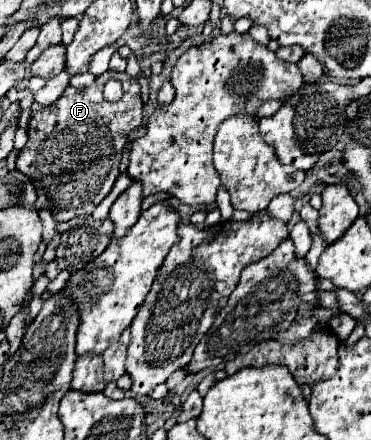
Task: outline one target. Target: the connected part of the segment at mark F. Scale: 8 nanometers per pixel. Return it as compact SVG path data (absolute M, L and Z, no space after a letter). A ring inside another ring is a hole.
M105 72L101 74L91 86L77 90L67 88L65 94L53 106L39 106L37 102L31 106L31 120L29 120L29 140L17 158L17 170L27 174L37 190L35 208L49 208L57 222L67 222L81 214L91 214L97 204L111 192L117 176L119 176L119 162L121 152L127 142L127 134L141 126L143 122L143 102L141 102L141 86L135 78L129 78L125 72ZM109 78L115 78L123 86L123 96L117 102L107 102L103 98L103 86Z

